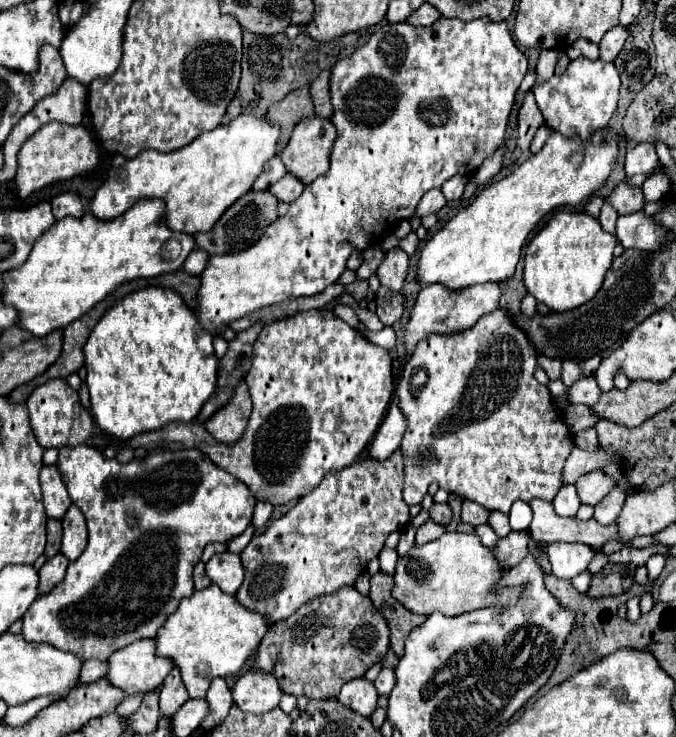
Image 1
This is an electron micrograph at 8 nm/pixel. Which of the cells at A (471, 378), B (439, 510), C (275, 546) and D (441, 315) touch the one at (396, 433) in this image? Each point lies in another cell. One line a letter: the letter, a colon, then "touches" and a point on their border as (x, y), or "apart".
A: touches (406, 421)
B: apart
C: touches (382, 459)
D: apart

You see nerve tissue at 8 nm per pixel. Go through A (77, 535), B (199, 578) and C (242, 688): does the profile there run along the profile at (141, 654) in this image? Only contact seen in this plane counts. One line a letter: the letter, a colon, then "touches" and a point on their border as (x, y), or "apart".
A: apart
B: apart
C: apart

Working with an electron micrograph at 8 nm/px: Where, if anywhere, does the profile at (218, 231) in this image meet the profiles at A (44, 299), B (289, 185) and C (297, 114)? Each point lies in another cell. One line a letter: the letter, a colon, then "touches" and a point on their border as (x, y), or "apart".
A: touches (194, 241)
B: touches (274, 195)
C: apart

